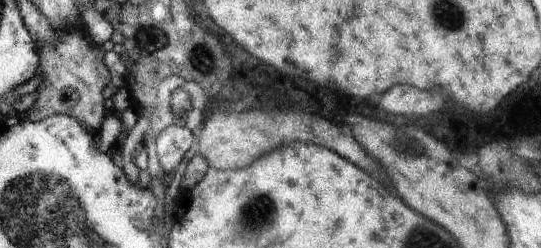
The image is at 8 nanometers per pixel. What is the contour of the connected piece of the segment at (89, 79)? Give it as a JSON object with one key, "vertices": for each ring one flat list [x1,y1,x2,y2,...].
{"vertices":[[52,25,55,30,55,42,43,44,39,48,41,56,41,76,43,82,37,92,37,102,24,116,32,122,38,122,51,118,54,115,68,115,85,122,90,130,99,131,105,108,103,108,103,88,111,82,111,74,103,64,103,52,101,48,87,42,91,40,83,26,61,27]]}

